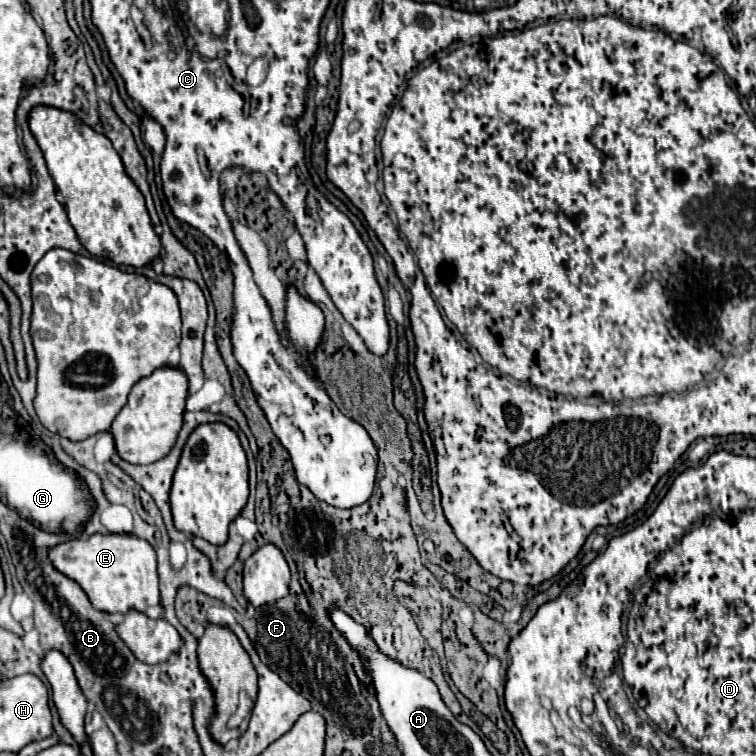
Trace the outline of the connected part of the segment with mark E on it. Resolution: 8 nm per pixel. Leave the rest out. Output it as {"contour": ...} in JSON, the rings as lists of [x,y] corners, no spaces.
{"contour":[[[92,535],[72,539],[50,551],[52,565],[74,579],[98,611],[106,613],[146,613],[148,607],[160,605],[160,587],[156,571],[156,551],[136,535]]]}

